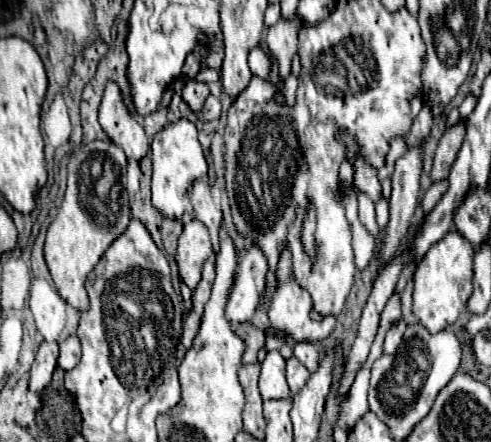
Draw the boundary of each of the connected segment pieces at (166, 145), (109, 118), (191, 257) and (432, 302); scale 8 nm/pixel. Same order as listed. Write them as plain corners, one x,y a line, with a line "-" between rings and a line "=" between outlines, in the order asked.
187,118
167,124
163,130
155,134
151,142
151,150
153,150
153,180
151,180
153,206
165,218
181,220
187,210
191,212
191,202
189,202
191,184
207,176
207,162
201,144
197,140
195,124
191,124
=
107,82
99,104
99,124
113,144
123,148
129,160
141,160
149,150
149,140
141,124
127,112
115,82
=
189,220
183,226
183,234
179,236
177,244
177,264
181,280
193,290
199,284
203,262
211,256
211,240
207,228
197,220
=
447,232
431,250
427,250
427,258
419,262
415,272
415,288
413,288
413,312
419,322
431,332
445,330
451,326
463,312
465,304
471,296
471,280
473,280
473,246
459,232

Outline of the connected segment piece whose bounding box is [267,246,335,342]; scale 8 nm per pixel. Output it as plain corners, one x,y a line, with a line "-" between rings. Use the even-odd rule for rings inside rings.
285,246
279,254
279,262
277,262
277,270
275,270
275,294
271,296
271,302
267,306
267,318
269,318
269,326
277,332
283,332
287,338
295,340
295,342
321,342
325,340
333,330
335,330
335,320
325,318
323,322
315,322
309,318
311,312
311,298
309,292
305,288
301,288
295,280
293,274
293,262
291,262
291,250

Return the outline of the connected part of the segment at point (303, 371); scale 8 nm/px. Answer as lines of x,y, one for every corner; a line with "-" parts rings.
291,356
287,360
287,366
285,366
285,376
287,376
287,384
289,384
291,394
295,394
305,386
305,382
309,378
309,372
303,364
299,364
299,360
295,360
295,356

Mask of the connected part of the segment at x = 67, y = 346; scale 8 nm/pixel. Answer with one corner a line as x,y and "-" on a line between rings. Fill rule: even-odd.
69,336
67,340
63,340
59,344
61,352
59,352
59,368
63,370
71,370
77,366
79,358
81,358
81,344
79,344
79,338
77,336

